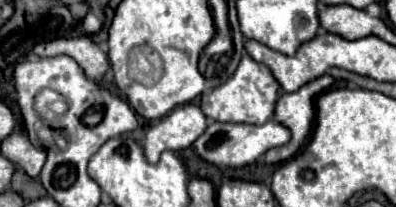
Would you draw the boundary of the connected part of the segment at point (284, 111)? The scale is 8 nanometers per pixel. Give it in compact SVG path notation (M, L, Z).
M321 75L307 85L303 85L295 93L283 93L275 103L273 119L279 121L279 125L287 125L291 133L291 141L279 149L269 149L265 153L267 163L281 163L291 159L301 145L307 141L307 135L311 131L311 123L315 117L315 97L323 91L327 91L333 83L331 75Z

